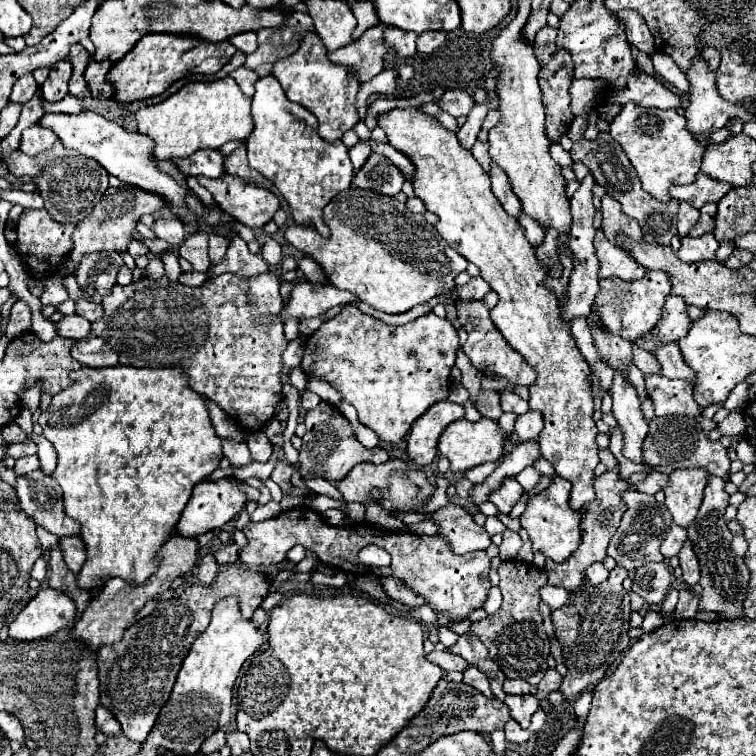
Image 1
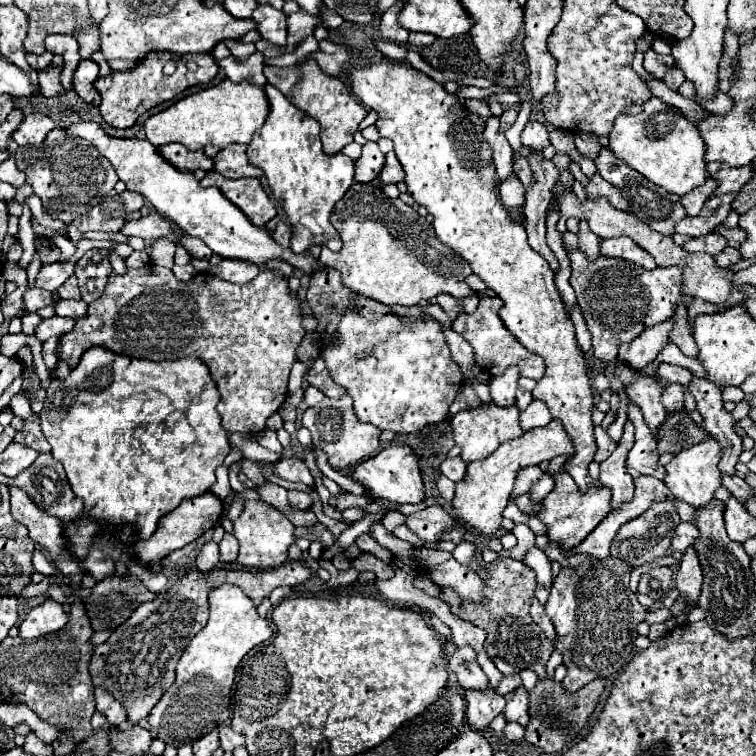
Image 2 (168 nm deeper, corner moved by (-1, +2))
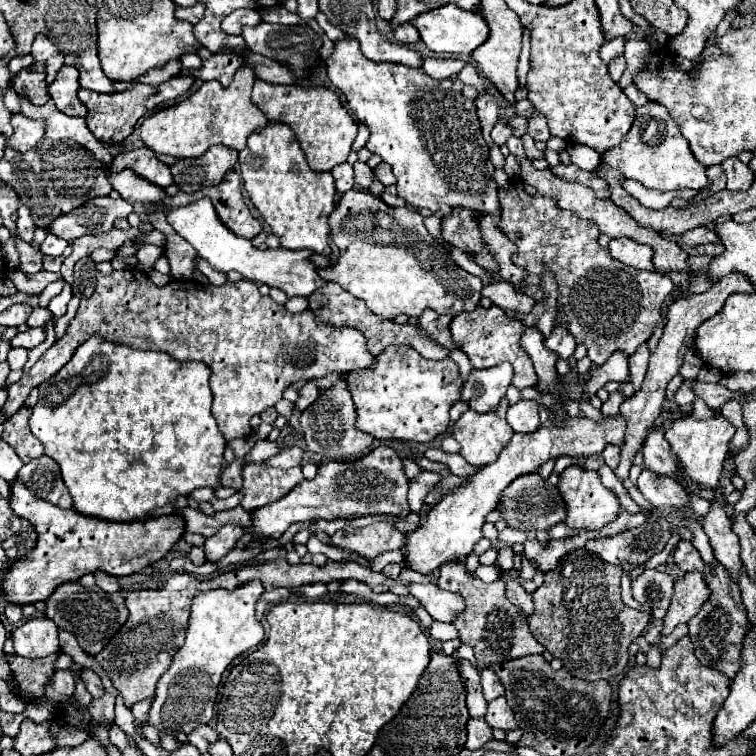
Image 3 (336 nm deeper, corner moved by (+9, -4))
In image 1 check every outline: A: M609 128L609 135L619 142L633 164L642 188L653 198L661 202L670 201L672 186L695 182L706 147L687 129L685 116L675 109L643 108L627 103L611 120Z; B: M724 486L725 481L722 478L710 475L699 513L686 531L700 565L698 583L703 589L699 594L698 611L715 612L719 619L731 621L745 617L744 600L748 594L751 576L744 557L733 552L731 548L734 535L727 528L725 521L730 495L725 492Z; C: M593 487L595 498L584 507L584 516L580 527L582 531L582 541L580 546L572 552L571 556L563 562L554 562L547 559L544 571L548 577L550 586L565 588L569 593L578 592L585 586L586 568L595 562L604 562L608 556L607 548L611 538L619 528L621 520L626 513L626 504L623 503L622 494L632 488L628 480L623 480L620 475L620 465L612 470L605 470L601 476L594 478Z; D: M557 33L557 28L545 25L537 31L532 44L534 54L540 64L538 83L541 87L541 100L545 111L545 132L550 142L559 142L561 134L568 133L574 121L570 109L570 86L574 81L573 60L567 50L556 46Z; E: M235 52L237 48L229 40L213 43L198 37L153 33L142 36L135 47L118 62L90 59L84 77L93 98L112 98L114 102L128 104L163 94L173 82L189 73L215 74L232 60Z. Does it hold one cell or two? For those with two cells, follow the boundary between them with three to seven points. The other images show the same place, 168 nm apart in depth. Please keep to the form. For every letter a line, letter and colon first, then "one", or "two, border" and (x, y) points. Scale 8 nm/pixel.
A: one
B: one
C: one
D: one
E: two, border (112, 63), (107, 73), (108, 81), (113, 88), (112, 97)

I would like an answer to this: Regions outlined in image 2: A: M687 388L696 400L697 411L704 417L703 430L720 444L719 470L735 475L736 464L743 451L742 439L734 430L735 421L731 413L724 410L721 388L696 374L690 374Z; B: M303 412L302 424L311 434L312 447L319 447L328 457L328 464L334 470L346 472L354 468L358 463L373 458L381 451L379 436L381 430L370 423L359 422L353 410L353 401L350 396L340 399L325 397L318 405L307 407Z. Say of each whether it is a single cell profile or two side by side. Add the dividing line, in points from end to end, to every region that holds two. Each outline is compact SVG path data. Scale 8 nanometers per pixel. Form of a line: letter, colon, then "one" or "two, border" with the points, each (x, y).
A: one
B: one

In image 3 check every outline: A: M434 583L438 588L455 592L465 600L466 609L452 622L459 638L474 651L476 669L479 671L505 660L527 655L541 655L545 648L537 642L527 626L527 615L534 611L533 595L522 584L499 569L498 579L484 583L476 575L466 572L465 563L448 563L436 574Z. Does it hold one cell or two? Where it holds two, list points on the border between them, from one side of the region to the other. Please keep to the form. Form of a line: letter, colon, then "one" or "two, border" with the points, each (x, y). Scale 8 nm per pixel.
A: two, border (498, 579), (504, 584), (504, 594), (520, 608), (525, 616)

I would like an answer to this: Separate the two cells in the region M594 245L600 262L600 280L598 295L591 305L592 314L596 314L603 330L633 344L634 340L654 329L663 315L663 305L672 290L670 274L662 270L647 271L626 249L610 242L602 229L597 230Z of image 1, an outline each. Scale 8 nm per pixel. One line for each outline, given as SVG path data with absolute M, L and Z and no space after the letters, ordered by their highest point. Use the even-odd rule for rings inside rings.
M602 229L594 236L597 259L600 262L599 277L616 277L627 281L639 280L647 270L635 261L626 249L610 242Z
M647 271L639 280L627 281L616 277L600 278L599 292L591 305L592 314L596 314L599 326L609 334L617 335L634 343L658 324L663 315L663 305L671 294L670 274L667 272Z

